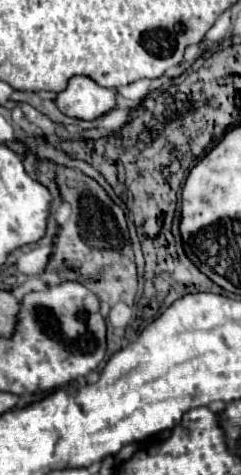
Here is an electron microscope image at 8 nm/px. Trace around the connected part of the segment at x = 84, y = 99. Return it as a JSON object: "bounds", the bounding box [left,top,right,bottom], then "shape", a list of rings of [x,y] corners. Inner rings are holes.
{"bounds":[56,76,116,120],"shape":[[[72,76],[68,88],[58,94],[56,106],[60,112],[80,120],[96,120],[112,110],[116,104],[116,92],[98,86],[86,76]]]}

